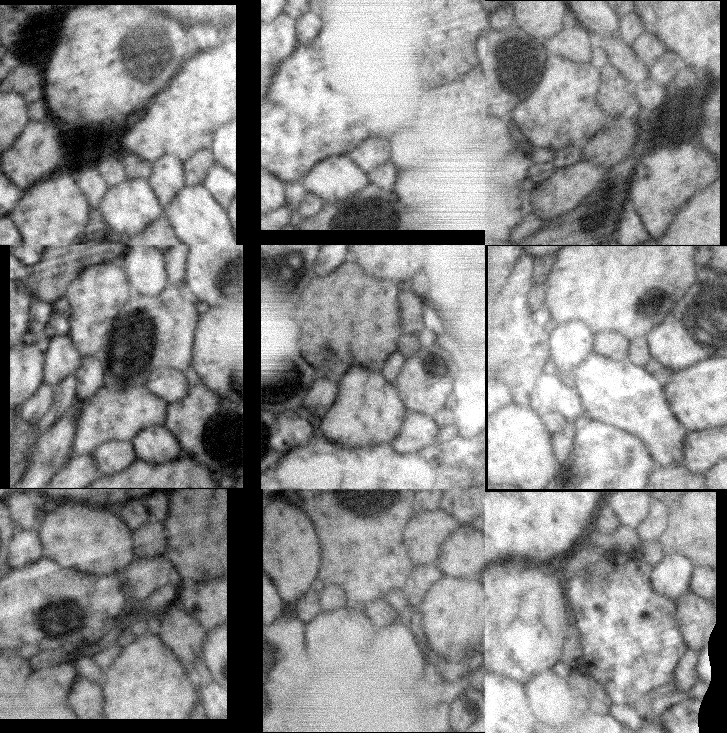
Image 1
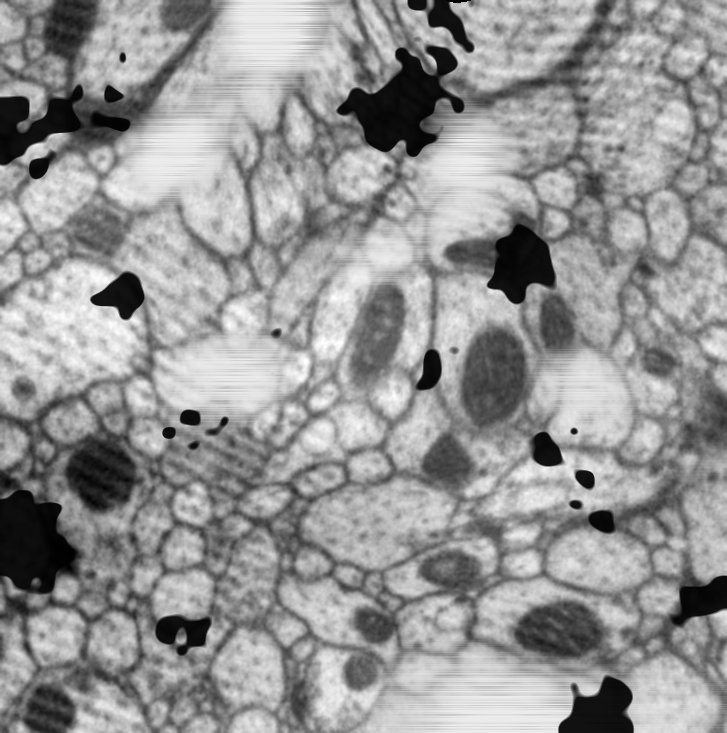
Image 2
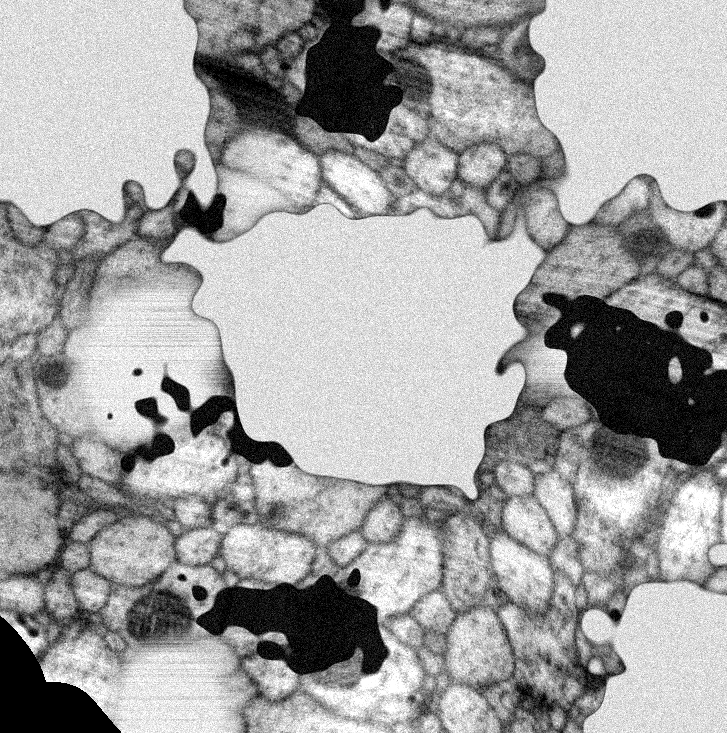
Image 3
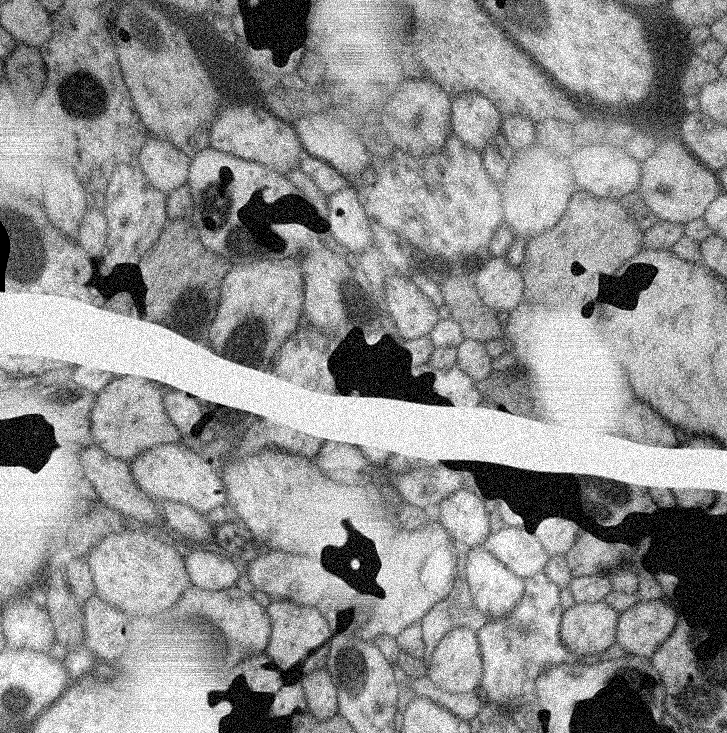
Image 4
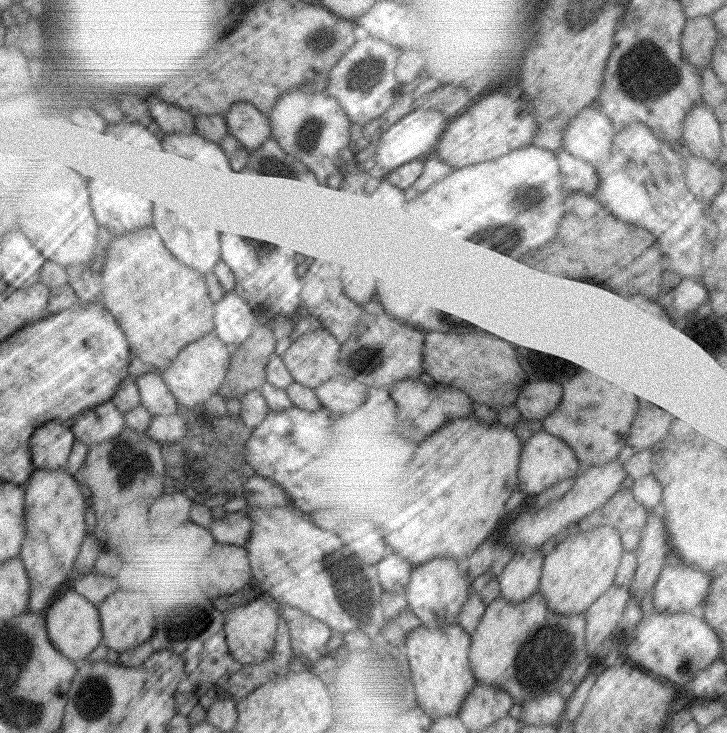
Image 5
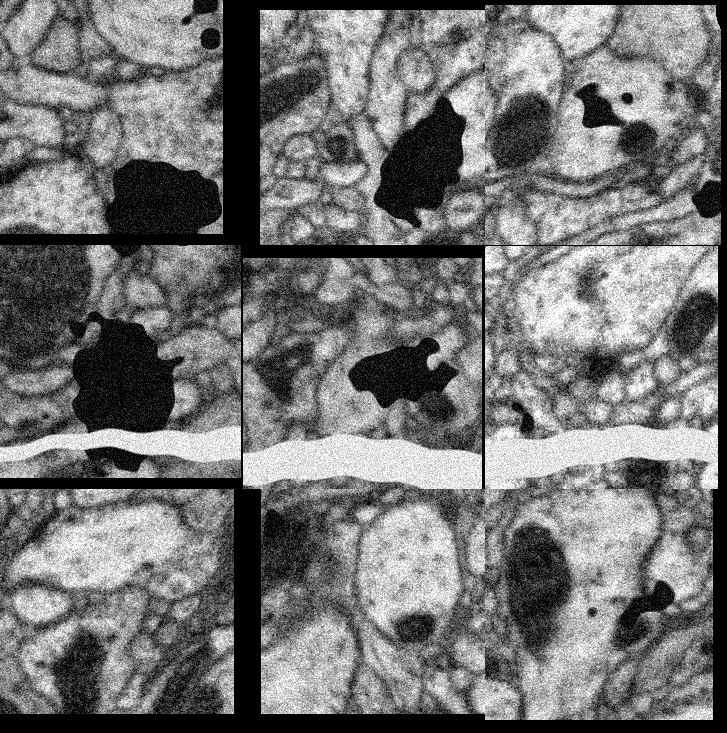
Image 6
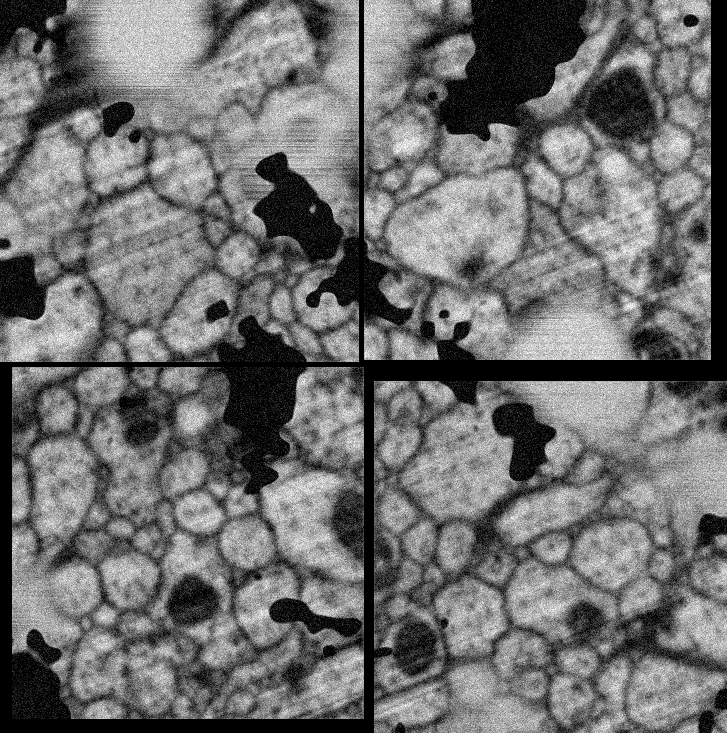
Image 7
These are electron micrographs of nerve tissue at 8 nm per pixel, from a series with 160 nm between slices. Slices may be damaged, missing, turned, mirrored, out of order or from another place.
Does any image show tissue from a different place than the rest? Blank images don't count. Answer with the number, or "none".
6

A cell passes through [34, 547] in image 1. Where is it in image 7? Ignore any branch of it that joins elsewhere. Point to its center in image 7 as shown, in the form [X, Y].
[552, 549]

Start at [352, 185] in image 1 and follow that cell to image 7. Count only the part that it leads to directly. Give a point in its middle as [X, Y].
[104, 384]

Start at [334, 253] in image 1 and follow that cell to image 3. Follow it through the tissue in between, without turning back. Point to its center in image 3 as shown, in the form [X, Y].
[159, 225]

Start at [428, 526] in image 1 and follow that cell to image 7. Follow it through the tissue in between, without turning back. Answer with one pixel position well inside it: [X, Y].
[185, 472]

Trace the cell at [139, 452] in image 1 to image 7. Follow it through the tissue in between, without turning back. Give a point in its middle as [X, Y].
[397, 445]

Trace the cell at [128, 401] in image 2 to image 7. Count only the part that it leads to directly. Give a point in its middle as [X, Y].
[146, 350]

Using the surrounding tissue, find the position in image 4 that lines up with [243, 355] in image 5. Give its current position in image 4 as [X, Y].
[487, 312]

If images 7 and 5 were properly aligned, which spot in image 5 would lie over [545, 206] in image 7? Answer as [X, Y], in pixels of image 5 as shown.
[581, 181]

